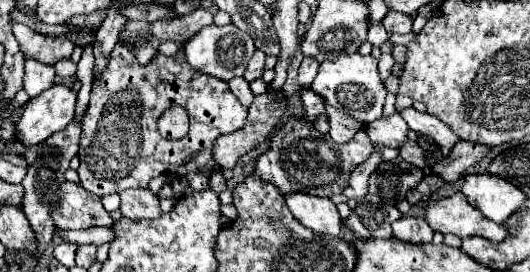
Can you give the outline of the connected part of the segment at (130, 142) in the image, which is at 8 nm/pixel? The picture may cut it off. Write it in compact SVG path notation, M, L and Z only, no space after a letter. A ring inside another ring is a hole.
M118 42L110 54L108 68L92 84L90 104L82 118L82 136L80 136L80 152L78 152L80 182L88 192L102 198L106 194L116 194L126 188L142 188L142 186L146 188L146 184L144 184L146 172L148 172L148 182L150 182L152 178L156 178L160 174L186 176L188 172L194 172L194 170L210 170L216 164L210 154L214 140L220 134L242 128L246 122L246 114L248 114L248 110L238 102L238 98L232 94L232 90L228 88L226 82L222 82L214 76L196 72L190 66L186 66L182 52L178 52L174 58L156 54L150 64L140 66L134 60L134 54L130 54L130 50ZM170 106L182 106L188 110L190 132L184 140L166 140L158 132L158 118Z

